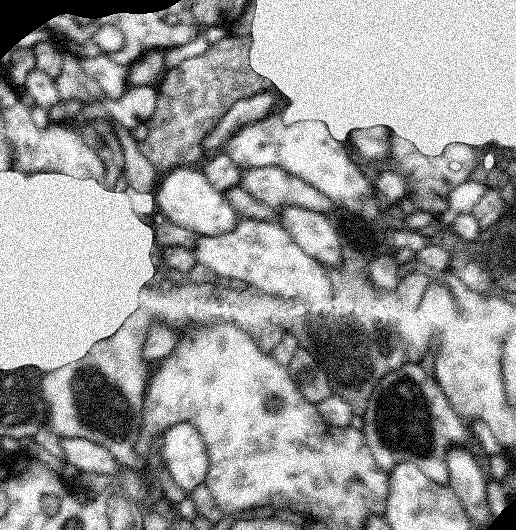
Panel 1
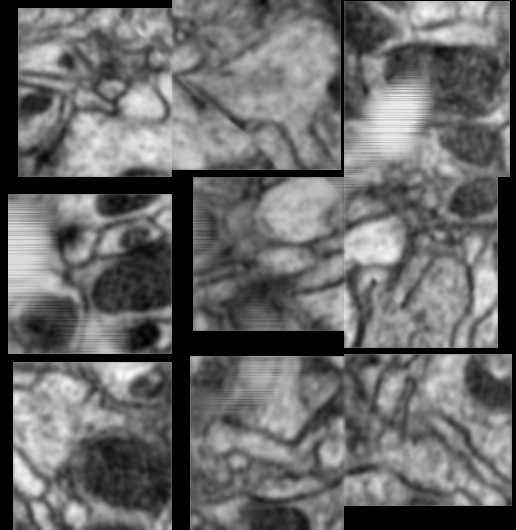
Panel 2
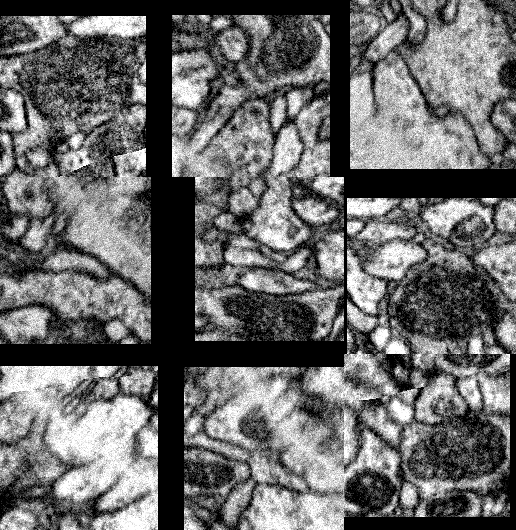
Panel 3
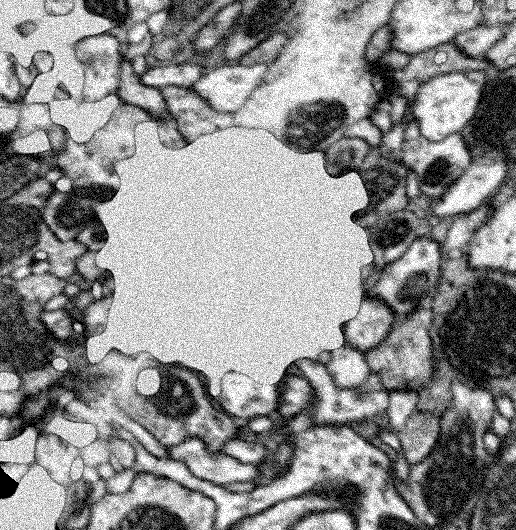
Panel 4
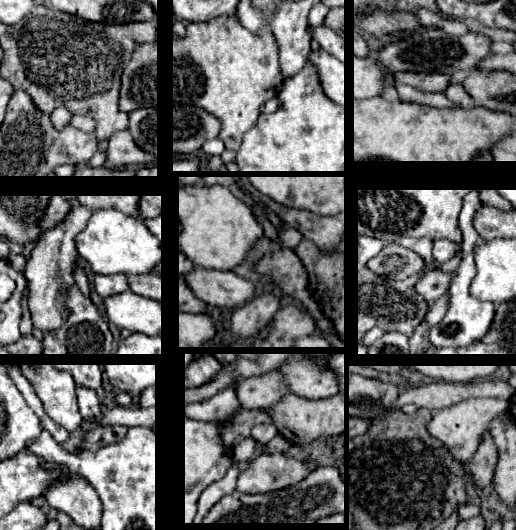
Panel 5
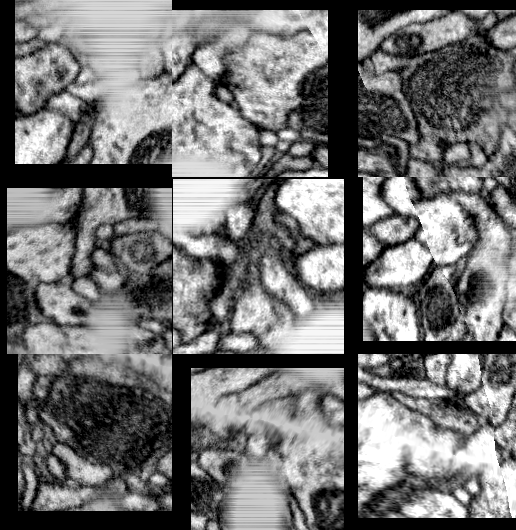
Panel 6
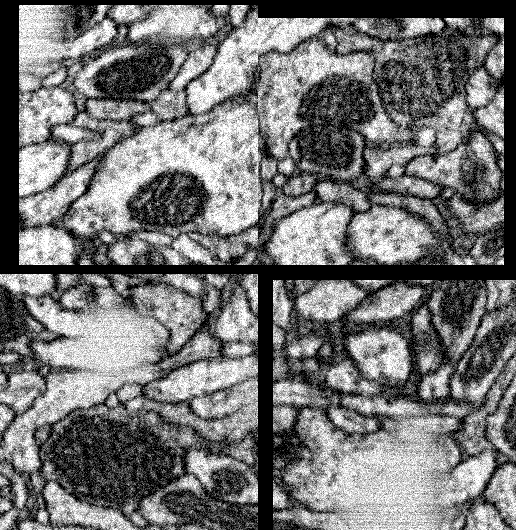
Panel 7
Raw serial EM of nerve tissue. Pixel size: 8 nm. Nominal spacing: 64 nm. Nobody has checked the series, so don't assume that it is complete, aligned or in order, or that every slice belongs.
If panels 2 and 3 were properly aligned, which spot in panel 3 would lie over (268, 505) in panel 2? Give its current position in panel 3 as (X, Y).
(268, 298)

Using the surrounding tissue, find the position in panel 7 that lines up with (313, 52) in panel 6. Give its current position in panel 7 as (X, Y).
(312, 65)

